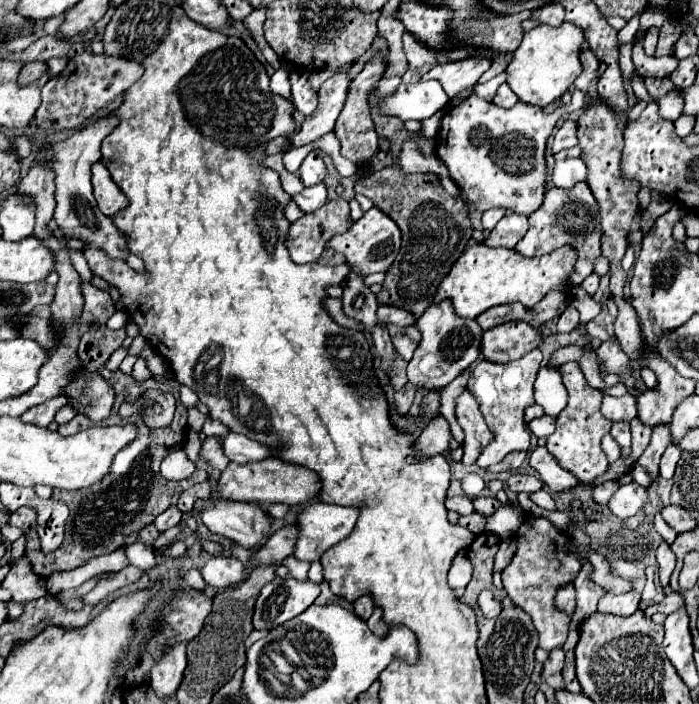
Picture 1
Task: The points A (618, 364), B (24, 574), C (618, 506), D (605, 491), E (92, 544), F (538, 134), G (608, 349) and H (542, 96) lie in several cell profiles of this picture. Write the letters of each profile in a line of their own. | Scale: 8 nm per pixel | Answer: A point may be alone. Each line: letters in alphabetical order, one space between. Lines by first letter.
A G
B
C
D
E
F
H

